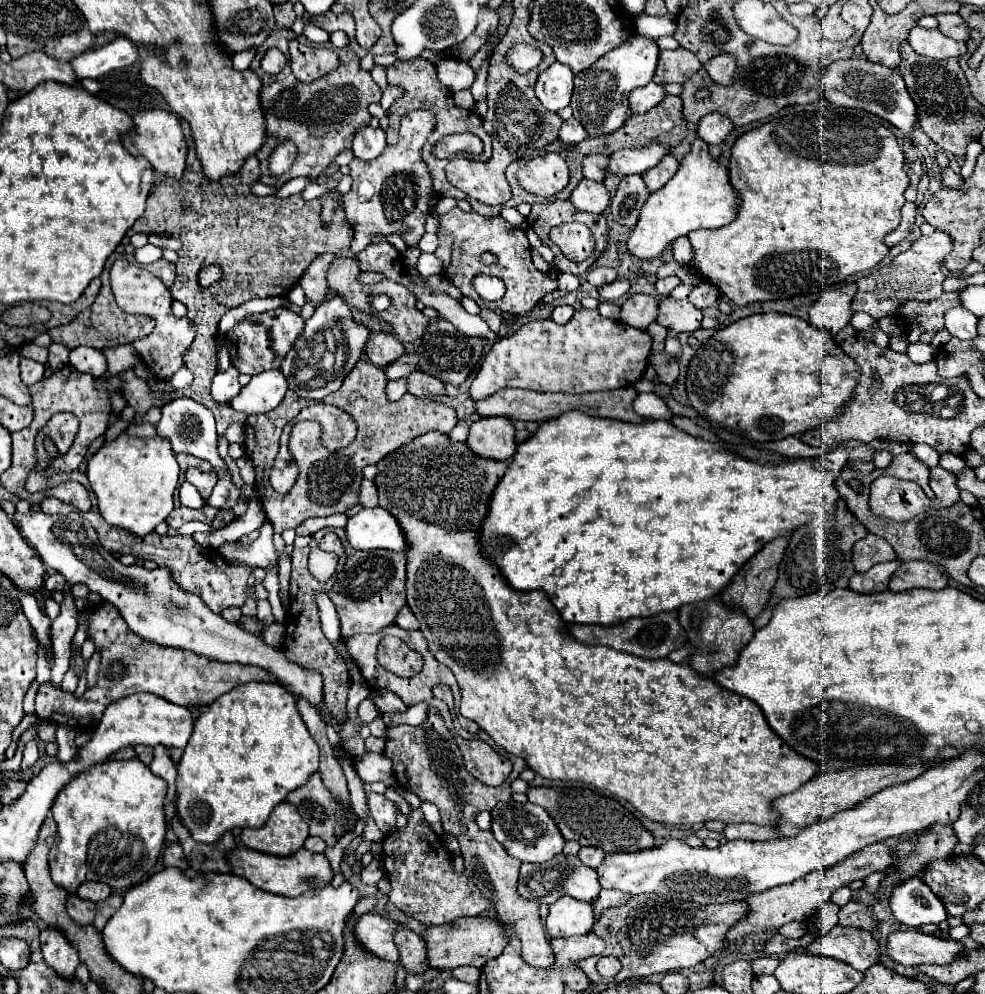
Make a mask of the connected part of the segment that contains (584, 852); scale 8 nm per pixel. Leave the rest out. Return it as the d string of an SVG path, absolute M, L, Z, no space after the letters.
M581 847L577 857L581 859L581 863L585 863L587 867L597 867L601 863L601 859L605 857L605 851L601 851L599 847Z

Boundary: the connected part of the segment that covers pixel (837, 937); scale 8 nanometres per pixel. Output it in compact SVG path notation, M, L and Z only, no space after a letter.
M835 925L827 935L821 935L809 943L805 951L849 963L857 971L867 971L879 961L879 945L873 941L873 935L857 927Z

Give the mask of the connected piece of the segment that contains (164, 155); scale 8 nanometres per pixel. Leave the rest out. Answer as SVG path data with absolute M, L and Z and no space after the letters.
M145 109L145 111L133 113L133 125L135 125L135 129L127 137L137 151L131 151L131 153L143 155L153 165L153 169L157 169L159 173L181 179L183 169L185 169L187 143L185 143L181 125L179 125L179 117L169 111L163 111L163 109Z

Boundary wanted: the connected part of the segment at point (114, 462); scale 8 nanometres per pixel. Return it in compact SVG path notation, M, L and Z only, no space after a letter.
M131 423L117 439L105 443L87 465L87 479L107 523L135 535L151 533L173 511L173 493L179 485L179 463L169 439L157 435L151 423Z

